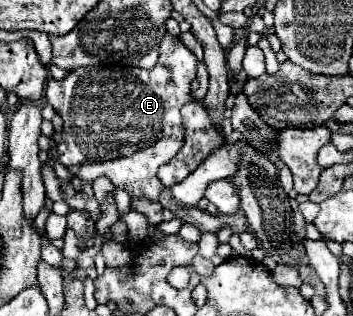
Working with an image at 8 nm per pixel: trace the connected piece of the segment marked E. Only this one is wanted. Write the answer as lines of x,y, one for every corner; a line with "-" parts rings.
166,33
154,69
92,65
70,71
64,79
48,79
46,101
64,119
62,137
56,147
58,161
66,167
126,157
160,137
184,137
180,117
182,105
192,101
190,83
196,79
196,55
178,37

